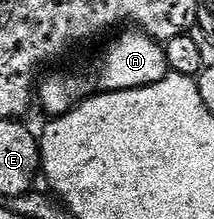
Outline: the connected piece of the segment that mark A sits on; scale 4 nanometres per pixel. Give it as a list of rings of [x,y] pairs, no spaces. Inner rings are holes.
[[[126,29],[117,35],[119,38],[115,42],[108,43],[106,51],[99,56],[98,67],[94,70],[94,82],[90,78],[77,78],[74,74],[54,74],[51,78],[44,79],[45,77],[43,77],[41,79],[36,90],[36,98],[40,106],[42,102],[43,108],[48,112],[47,115],[66,114],[72,107],[77,106],[83,98],[91,97],[95,91],[144,88],[166,78],[171,66],[169,60],[166,59],[165,52],[162,51],[165,49],[154,39],[142,33],[141,29]]]

